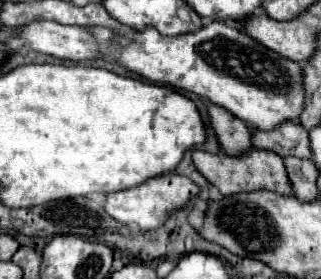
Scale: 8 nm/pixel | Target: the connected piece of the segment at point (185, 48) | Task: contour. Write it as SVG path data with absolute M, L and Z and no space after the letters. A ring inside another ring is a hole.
M211 22L193 34L181 36L161 36L157 30L145 28L135 32L131 36L133 42L121 50L109 46L111 36L115 36L113 30L101 30L97 26L91 32L99 40L101 52L119 60L127 70L223 106L255 130L275 130L285 122L299 122L305 108L301 64L265 48L237 26Z

